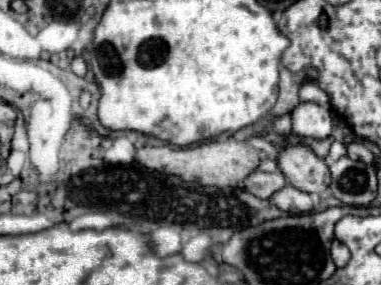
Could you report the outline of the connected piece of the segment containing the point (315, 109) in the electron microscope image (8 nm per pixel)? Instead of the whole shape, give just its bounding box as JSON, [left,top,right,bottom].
[291,102,333,140]

